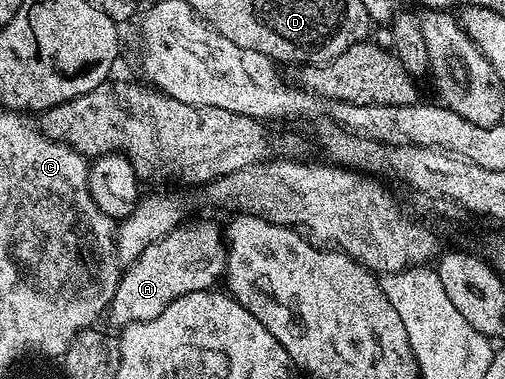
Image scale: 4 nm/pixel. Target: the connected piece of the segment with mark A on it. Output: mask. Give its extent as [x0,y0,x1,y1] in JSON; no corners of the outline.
[107,222,227,328]

